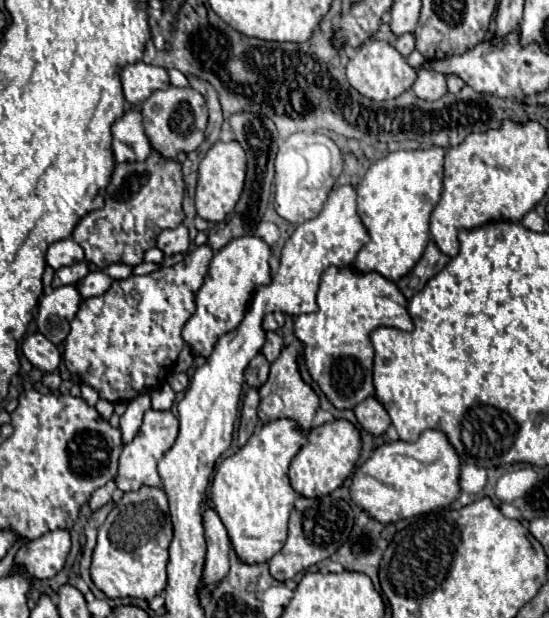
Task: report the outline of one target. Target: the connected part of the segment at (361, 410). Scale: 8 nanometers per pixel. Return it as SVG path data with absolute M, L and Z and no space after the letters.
M374 395L358 403L354 407L354 413L356 413L358 423L372 435L382 435L390 425L390 415L386 413L384 405Z

